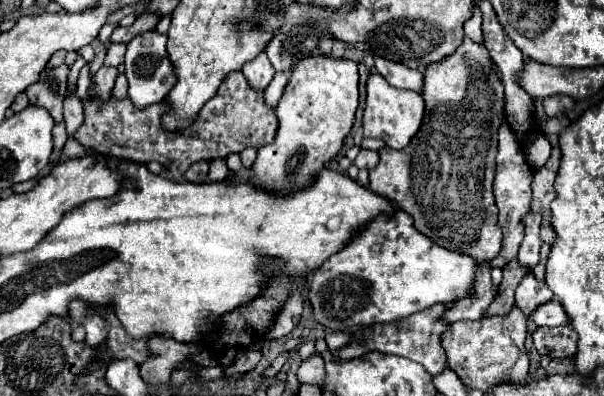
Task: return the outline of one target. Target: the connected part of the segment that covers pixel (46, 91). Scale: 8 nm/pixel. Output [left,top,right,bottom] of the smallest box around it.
[25,65,69,123]

